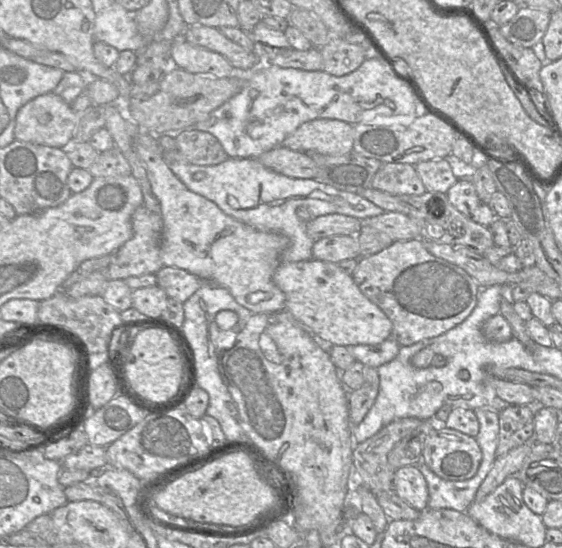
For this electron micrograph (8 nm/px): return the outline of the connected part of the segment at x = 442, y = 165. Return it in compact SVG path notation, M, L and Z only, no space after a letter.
M451 158L433 159L415 166L426 191L447 193L458 181L454 175L454 162Z

